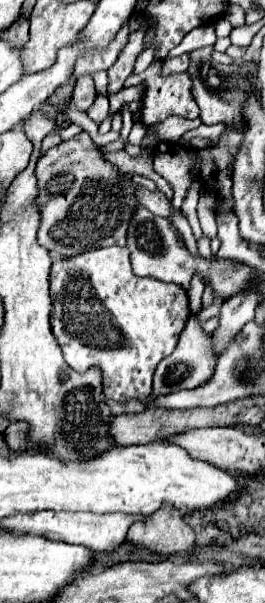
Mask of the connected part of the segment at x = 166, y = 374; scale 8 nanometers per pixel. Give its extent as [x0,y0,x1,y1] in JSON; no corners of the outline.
[153,314,217,396]

